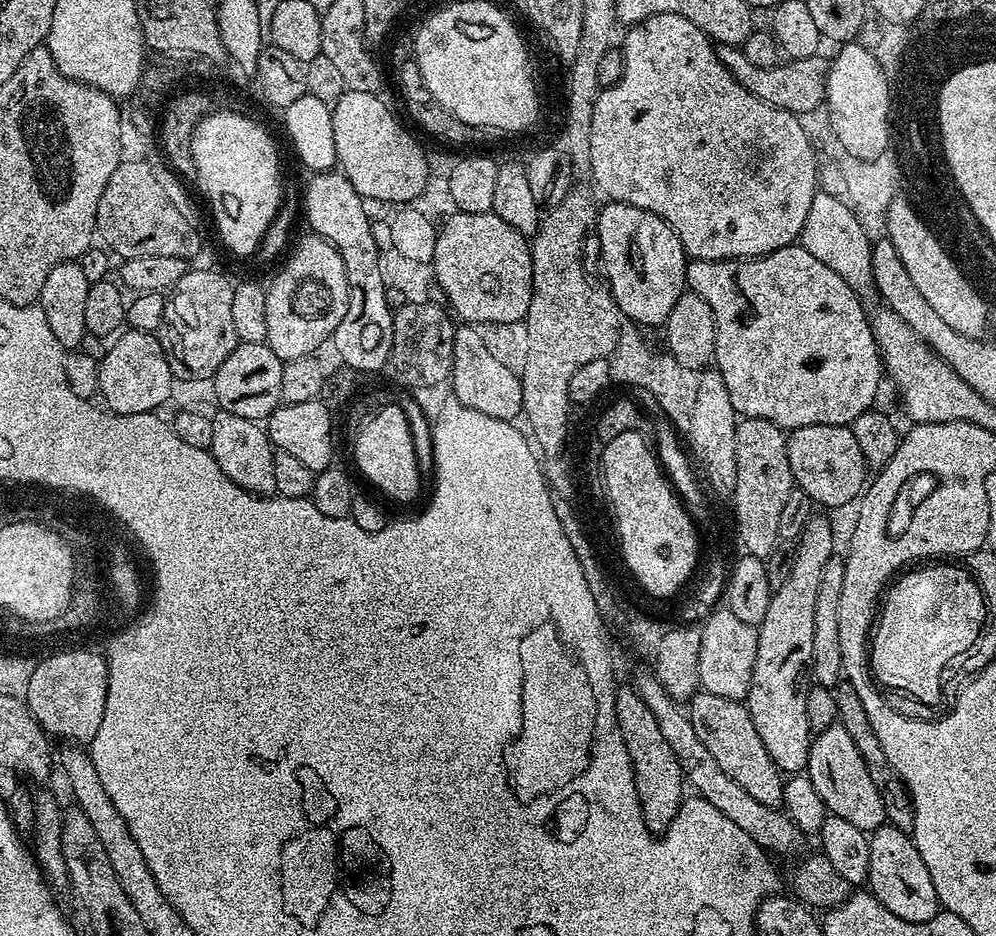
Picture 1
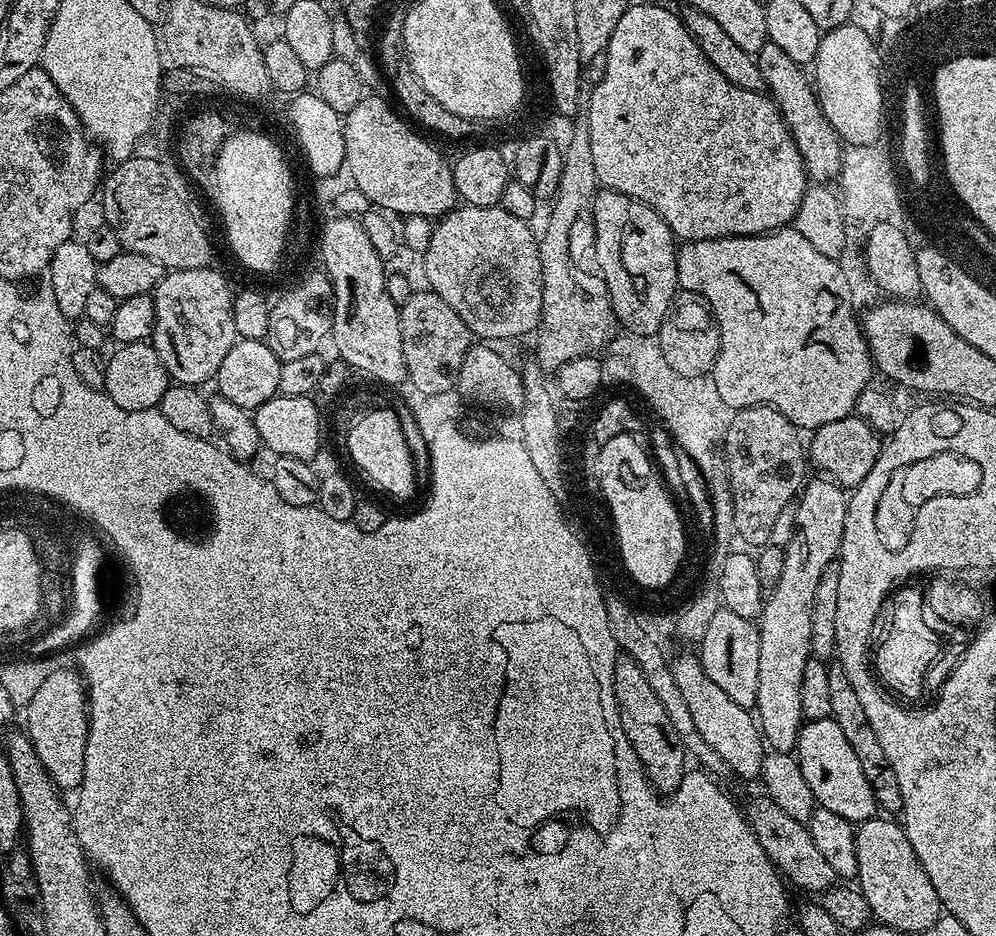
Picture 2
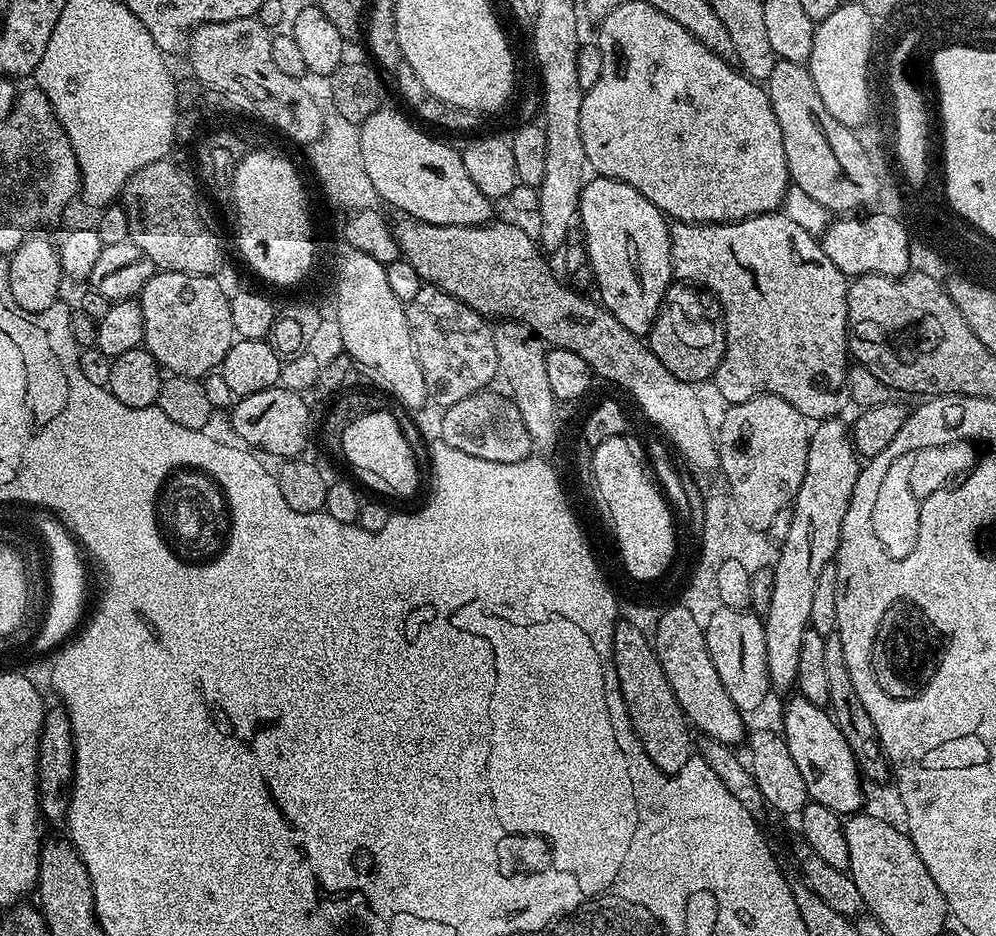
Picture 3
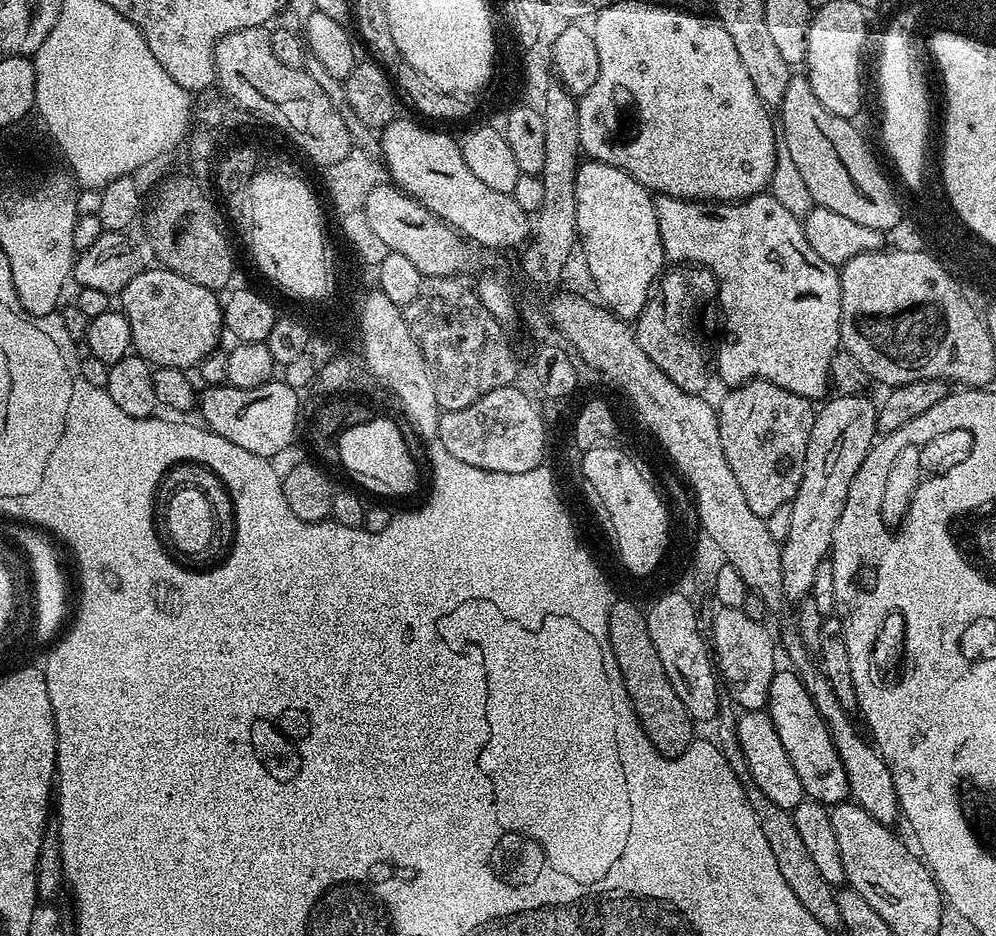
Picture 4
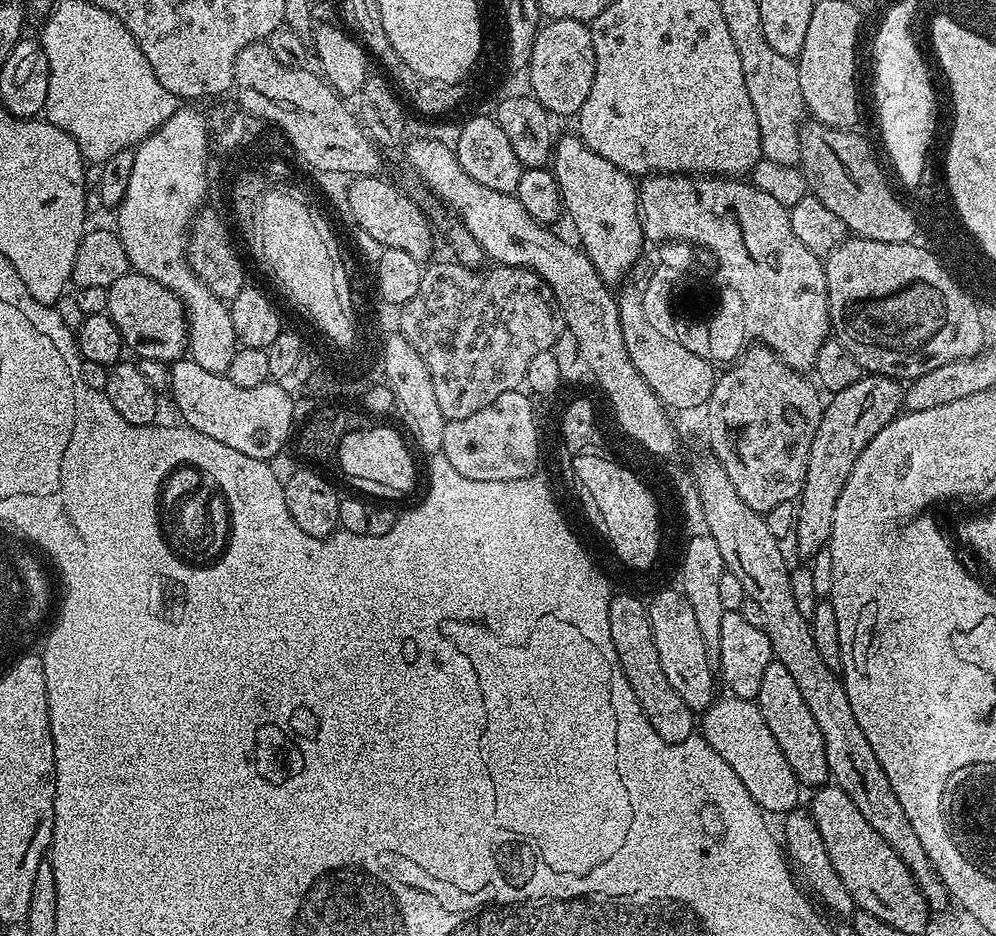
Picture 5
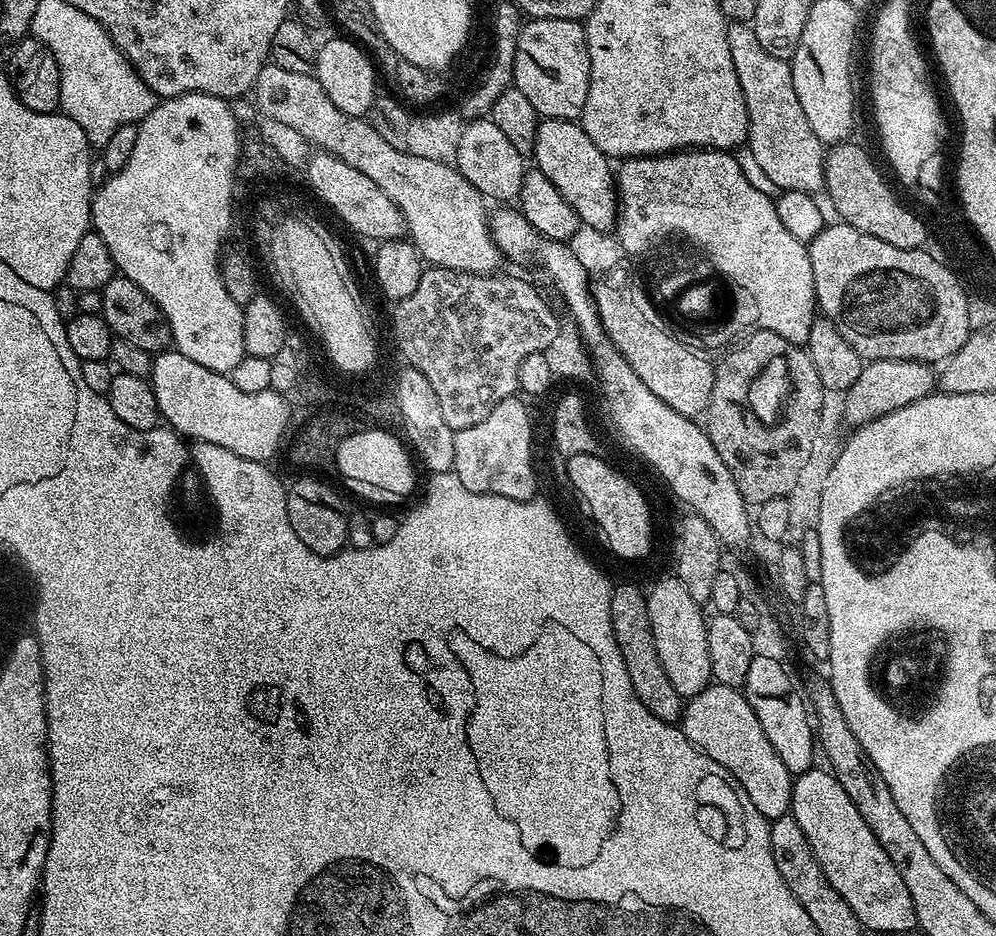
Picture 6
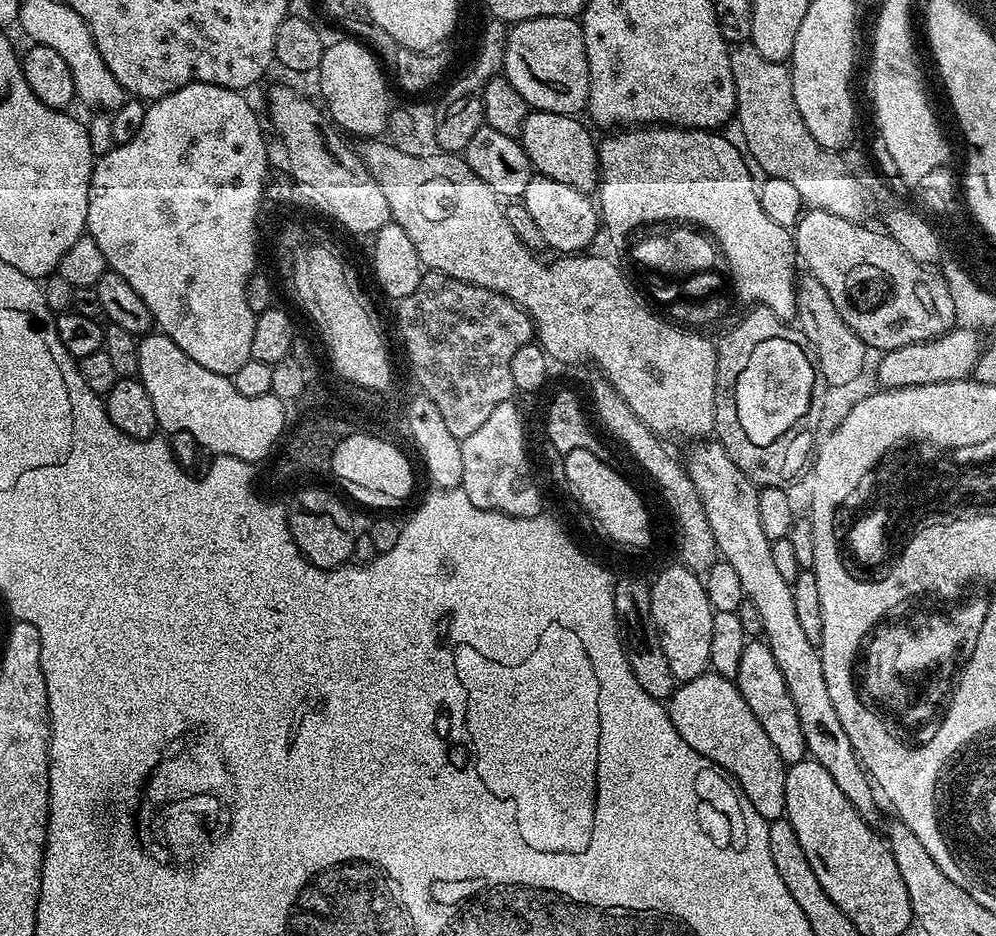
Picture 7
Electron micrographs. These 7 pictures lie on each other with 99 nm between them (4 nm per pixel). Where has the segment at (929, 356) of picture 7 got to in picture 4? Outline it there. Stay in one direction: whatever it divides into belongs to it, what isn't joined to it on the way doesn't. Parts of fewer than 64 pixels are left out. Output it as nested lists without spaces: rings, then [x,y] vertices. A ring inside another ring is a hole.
[[[833,395],[819,405],[814,430],[810,430],[810,442],[806,446],[806,466],[802,470],[802,482],[793,498],[790,514],[790,534],[780,544],[782,558],[782,586],[789,601],[799,602],[811,593],[814,574],[819,564],[829,559],[832,551],[834,526],[846,506],[846,494],[858,466],[872,449],[878,436],[878,404],[867,395]]]

